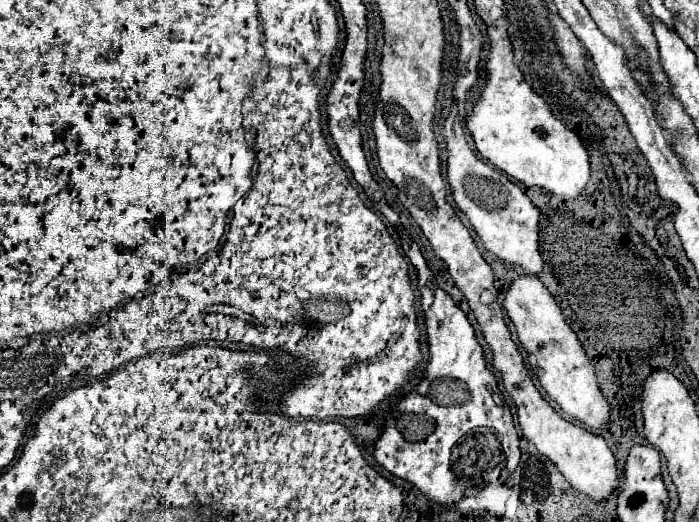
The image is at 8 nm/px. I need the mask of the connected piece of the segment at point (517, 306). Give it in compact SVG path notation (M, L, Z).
M522 275L514 279L504 295L504 309L510 321L516 325L518 339L528 353L530 371L538 377L550 399L558 403L558 407L568 417L578 419L584 427L602 429L608 423L610 407L598 387L596 371L580 341L576 339L576 333L566 325L560 307L542 285L542 281L534 275Z

